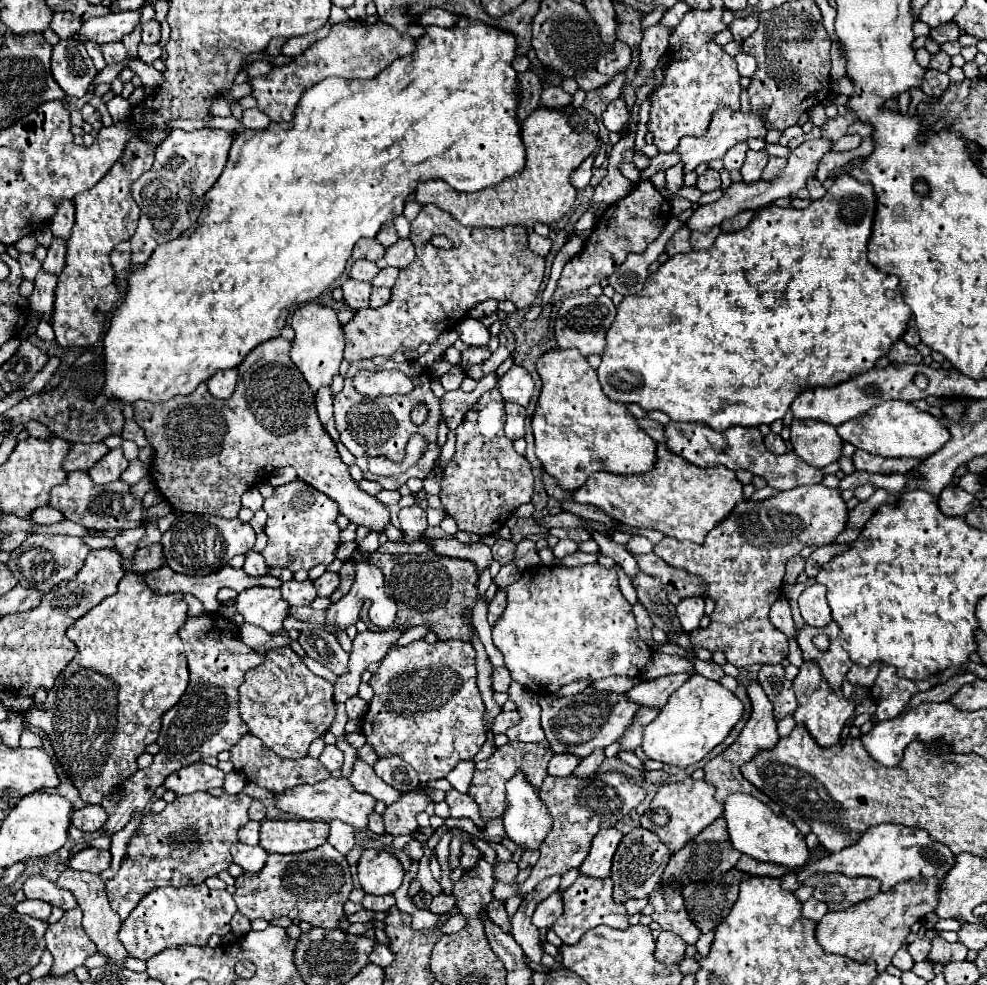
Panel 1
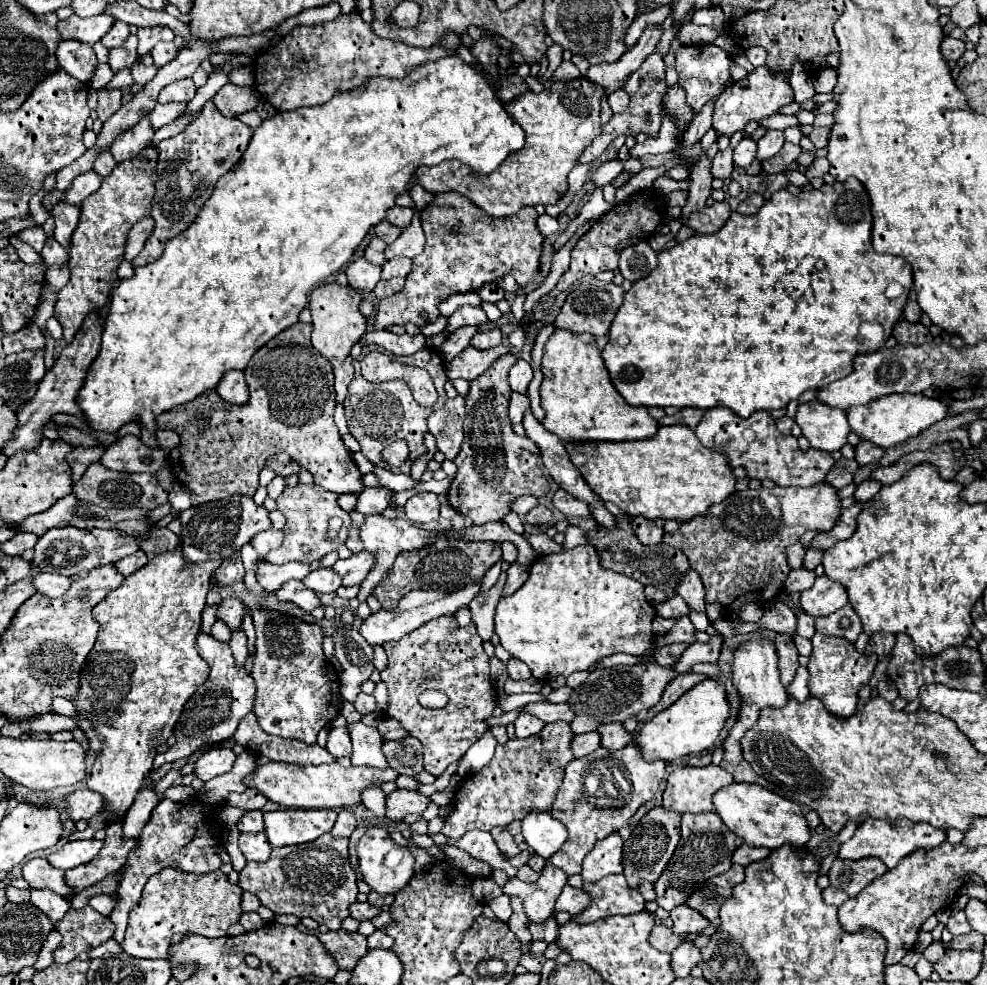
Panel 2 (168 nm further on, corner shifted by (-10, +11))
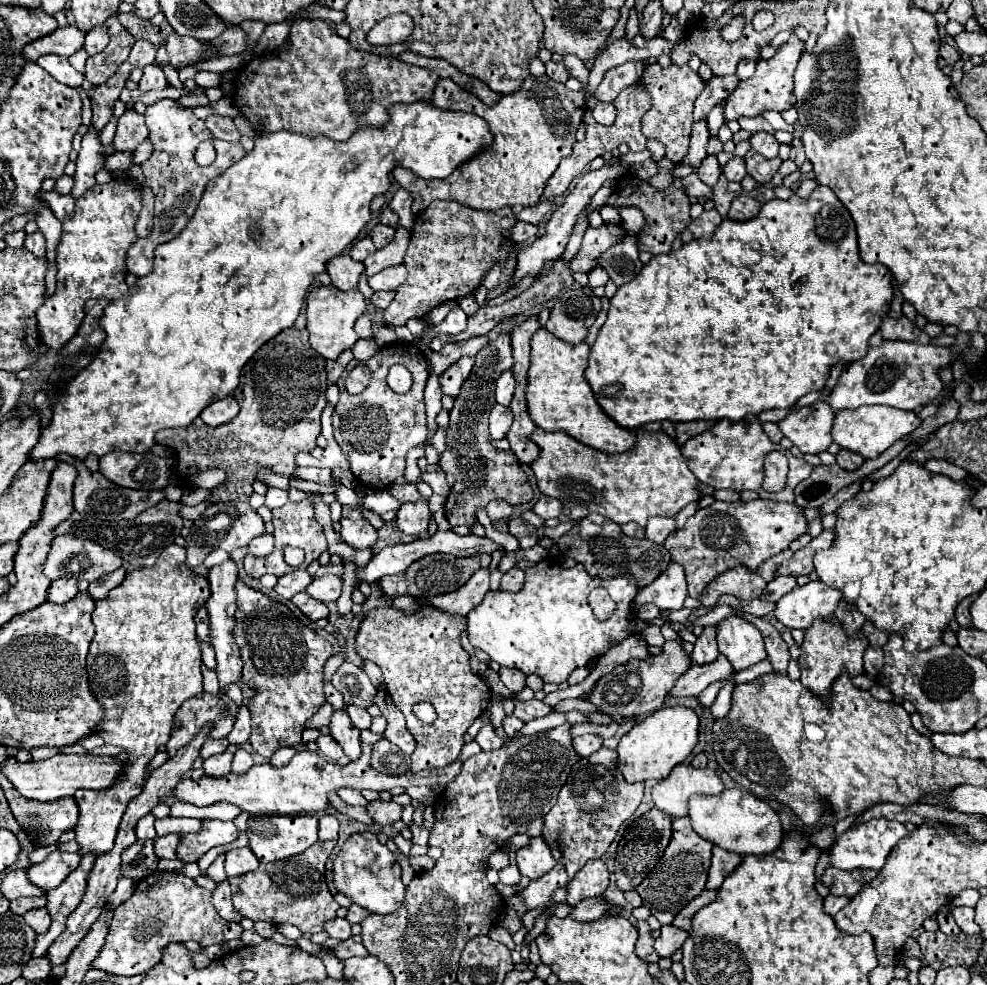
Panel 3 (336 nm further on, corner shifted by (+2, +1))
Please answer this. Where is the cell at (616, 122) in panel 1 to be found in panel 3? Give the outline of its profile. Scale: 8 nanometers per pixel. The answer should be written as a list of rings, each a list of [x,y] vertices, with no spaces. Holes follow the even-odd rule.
[[[599,102],[593,110],[591,110],[593,118],[599,122],[599,124],[613,124],[615,122],[615,106],[611,102]]]

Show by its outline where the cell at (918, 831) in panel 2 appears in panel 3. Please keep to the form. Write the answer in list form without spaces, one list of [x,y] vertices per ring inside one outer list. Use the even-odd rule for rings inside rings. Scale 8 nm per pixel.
[[[873,818],[869,822],[863,822],[859,826],[851,826],[833,846],[831,850],[831,864],[841,870],[855,870],[855,868],[873,868],[881,870],[885,866],[887,856],[891,850],[907,836],[907,828],[897,820],[887,818]]]

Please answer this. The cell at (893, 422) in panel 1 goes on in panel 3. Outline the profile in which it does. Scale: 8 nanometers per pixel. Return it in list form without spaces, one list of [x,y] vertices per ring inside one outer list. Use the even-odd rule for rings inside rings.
[[[863,406],[853,412],[837,412],[831,432],[833,432],[833,440],[841,448],[857,452],[863,458],[877,458],[895,440],[911,434],[919,424],[921,424],[919,416],[909,410],[895,410],[891,406]]]

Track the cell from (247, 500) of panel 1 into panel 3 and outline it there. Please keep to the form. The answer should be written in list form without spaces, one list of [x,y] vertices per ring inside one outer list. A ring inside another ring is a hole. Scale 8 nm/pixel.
[[[269,488],[265,494],[265,506],[267,508],[281,508],[287,502],[287,490],[279,490],[279,488]]]

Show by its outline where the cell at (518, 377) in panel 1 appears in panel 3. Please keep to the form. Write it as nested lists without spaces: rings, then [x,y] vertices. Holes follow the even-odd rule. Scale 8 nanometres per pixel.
[[[511,370],[503,372],[497,378],[495,386],[497,386],[497,390],[495,390],[497,392],[497,402],[503,404],[503,406],[509,406],[509,402],[513,398],[513,392],[515,392],[515,376],[513,376],[513,372]]]

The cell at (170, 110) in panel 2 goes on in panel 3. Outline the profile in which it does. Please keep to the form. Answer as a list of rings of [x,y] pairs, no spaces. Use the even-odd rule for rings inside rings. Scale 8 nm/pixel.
[[[129,108],[117,124],[115,132],[115,150],[135,150],[145,138],[149,136],[149,130],[145,126],[143,114],[137,114],[133,108]]]

